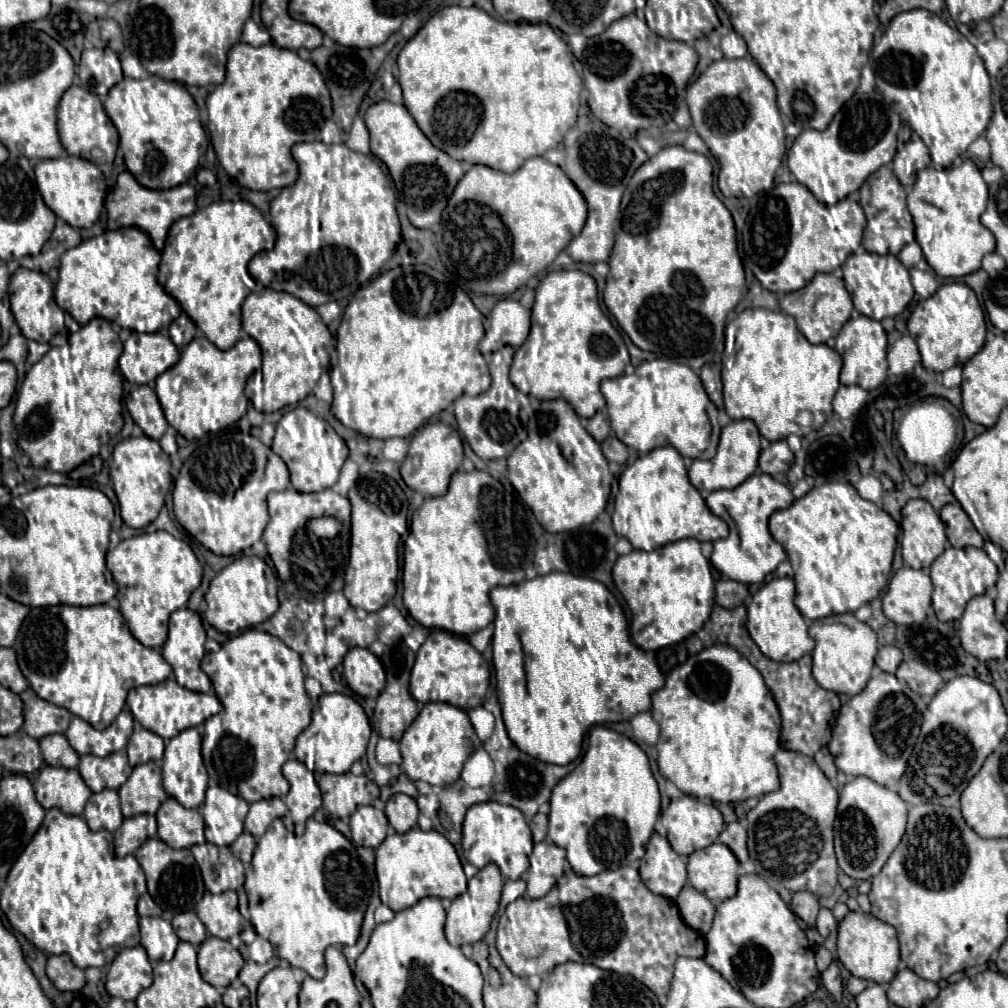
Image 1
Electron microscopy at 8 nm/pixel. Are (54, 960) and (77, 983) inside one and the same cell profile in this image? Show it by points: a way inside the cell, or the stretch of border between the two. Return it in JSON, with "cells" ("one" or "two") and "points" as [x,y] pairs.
{"cells":"one","points":[[69,971]]}

